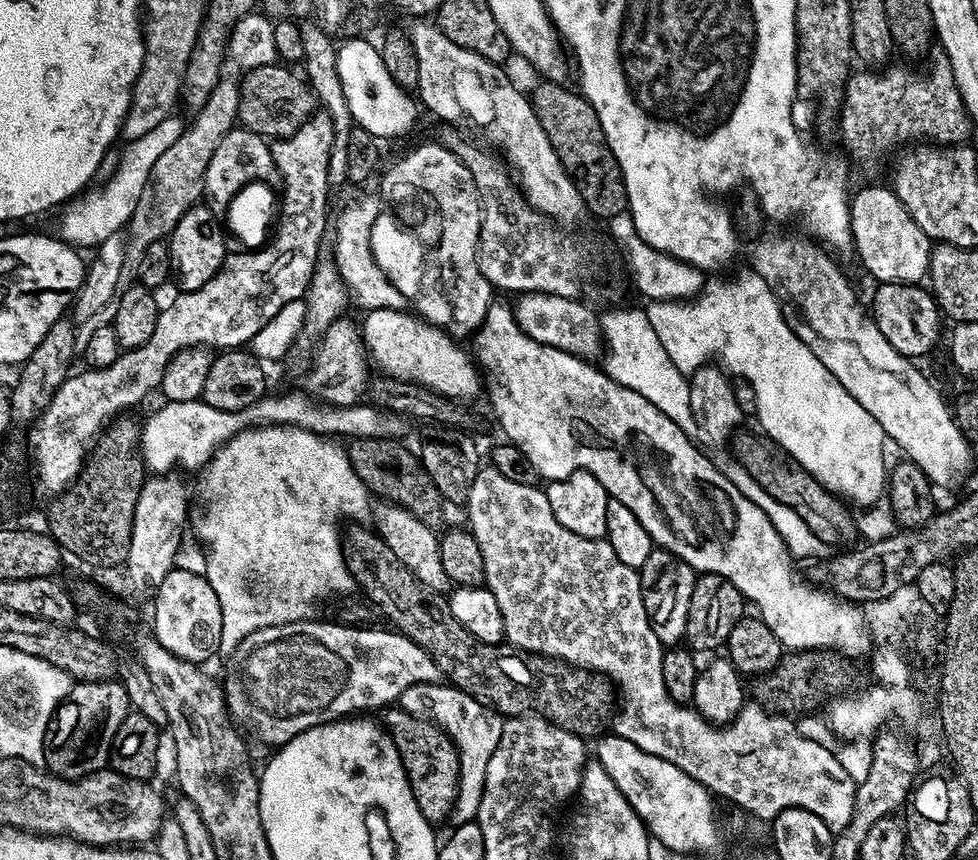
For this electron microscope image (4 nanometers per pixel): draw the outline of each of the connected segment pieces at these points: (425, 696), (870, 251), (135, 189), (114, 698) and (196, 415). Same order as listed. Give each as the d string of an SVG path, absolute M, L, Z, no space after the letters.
M448 682L406 686L406 690L402 690L400 695L398 707L410 714L422 717L423 720L431 720L456 745L456 753L460 760L460 784L456 787L456 800L452 804L450 820L453 825L475 821L478 802L482 802L486 766L502 734L504 720L500 713L492 708L485 708L473 696Z
M891 187L864 188L851 197L850 203L854 252L860 255L865 270L876 282L907 284L923 281L928 275L930 241Z
M167 116L165 120L158 122L158 126L154 126L154 130L150 130L150 134L142 134L142 138L131 141L116 173L97 192L85 191L63 209L65 212L60 220L59 232L63 239L77 249L92 250L106 242L106 238L117 235L127 225L142 198L142 190L146 190L154 162L158 162L158 158L162 158L162 154L166 154L166 150L170 150L170 146L174 146L174 142L178 142L178 138L184 133L185 121L180 121L178 116Z
M115 679L73 683L66 698L50 718L44 735L44 764L53 776L80 780L91 772L101 771L108 763L108 751L122 718L130 710L126 690Z
M203 399L190 401L165 401L141 423L140 448L144 453L158 452L162 466L203 466L212 459L216 449L243 431L244 416L241 412L218 410Z

